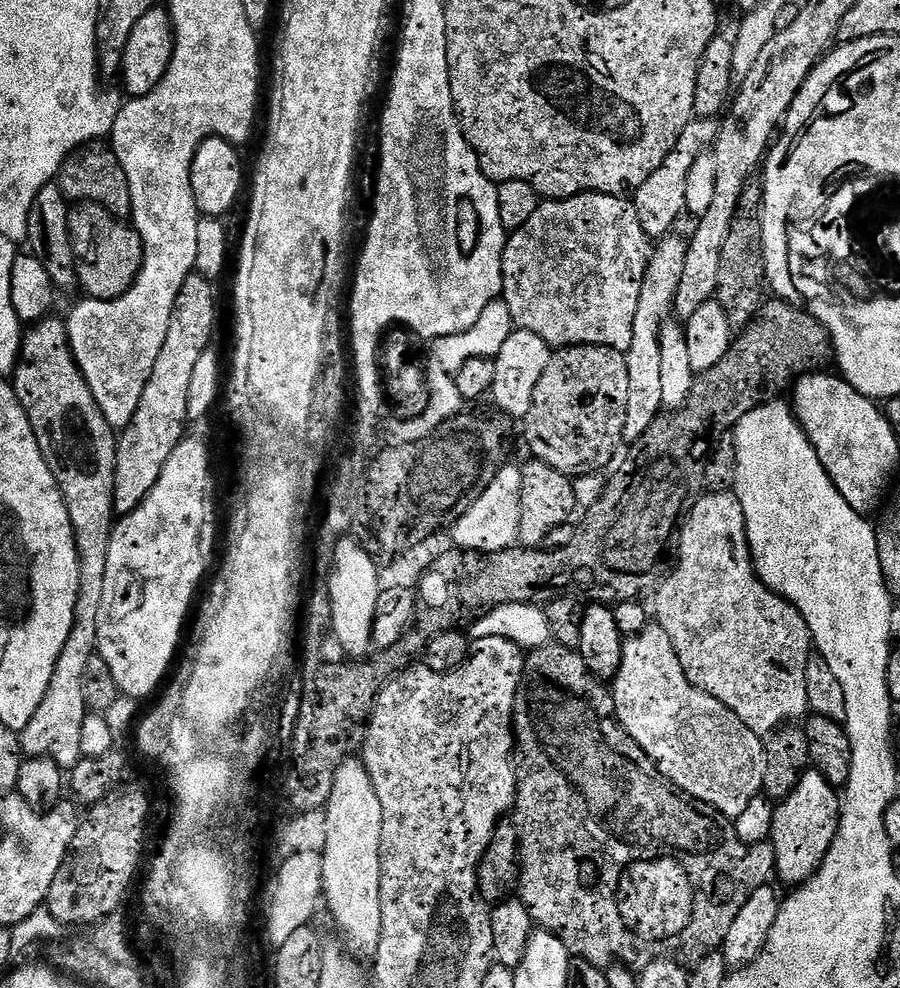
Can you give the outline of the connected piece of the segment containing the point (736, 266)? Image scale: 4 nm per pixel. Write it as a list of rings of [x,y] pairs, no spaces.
[[[761,177],[748,180],[734,212],[730,234],[722,245],[721,264],[718,266],[718,286],[715,299],[722,306],[734,330],[742,330],[752,323],[764,302],[762,290],[766,284],[764,274],[764,247],[762,246],[762,214],[764,213],[764,183]]]

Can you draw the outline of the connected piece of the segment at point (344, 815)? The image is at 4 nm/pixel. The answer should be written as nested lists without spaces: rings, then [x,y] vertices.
[[[349,758],[340,763],[334,774],[330,798],[323,812],[326,818],[326,844],[322,853],[324,858],[322,900],[326,908],[328,904],[328,912],[332,915],[333,922],[340,927],[340,932],[344,935],[343,947],[353,957],[361,961],[371,961],[376,955],[382,934],[380,902],[382,806],[378,803],[378,794],[374,794],[374,782],[359,759]]]

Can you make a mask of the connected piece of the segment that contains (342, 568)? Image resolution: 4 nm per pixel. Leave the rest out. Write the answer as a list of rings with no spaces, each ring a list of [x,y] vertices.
[[[345,538],[338,542],[330,568],[331,571],[336,571],[326,580],[333,608],[331,633],[336,634],[341,650],[348,655],[345,657],[367,657],[372,648],[372,619],[382,591],[380,572],[376,569],[379,568],[377,561],[373,560],[369,552],[365,552],[355,539]]]

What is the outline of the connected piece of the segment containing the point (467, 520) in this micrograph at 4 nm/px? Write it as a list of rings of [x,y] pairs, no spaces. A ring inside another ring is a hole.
[[[511,466],[501,468],[499,474],[491,482],[483,485],[479,495],[457,515],[450,528],[452,540],[456,543],[453,545],[465,552],[501,552],[513,547],[520,539],[521,502],[521,469],[511,468]]]

